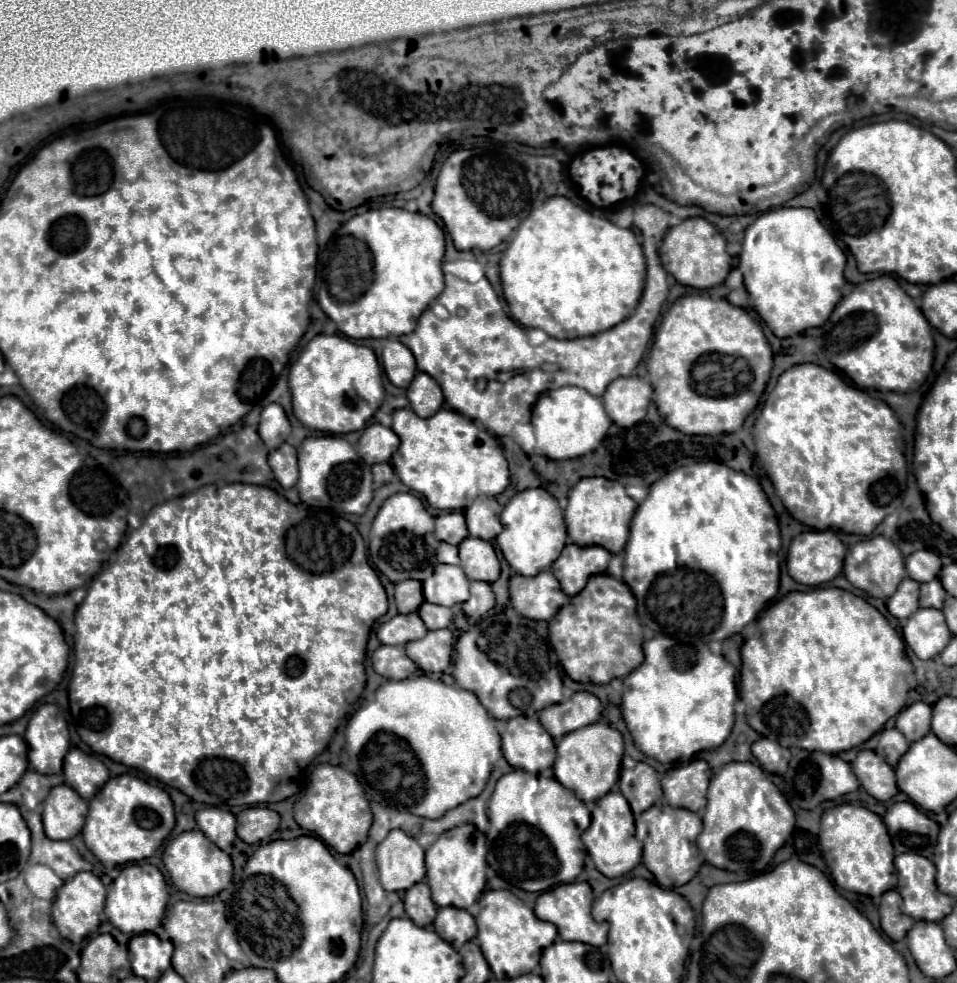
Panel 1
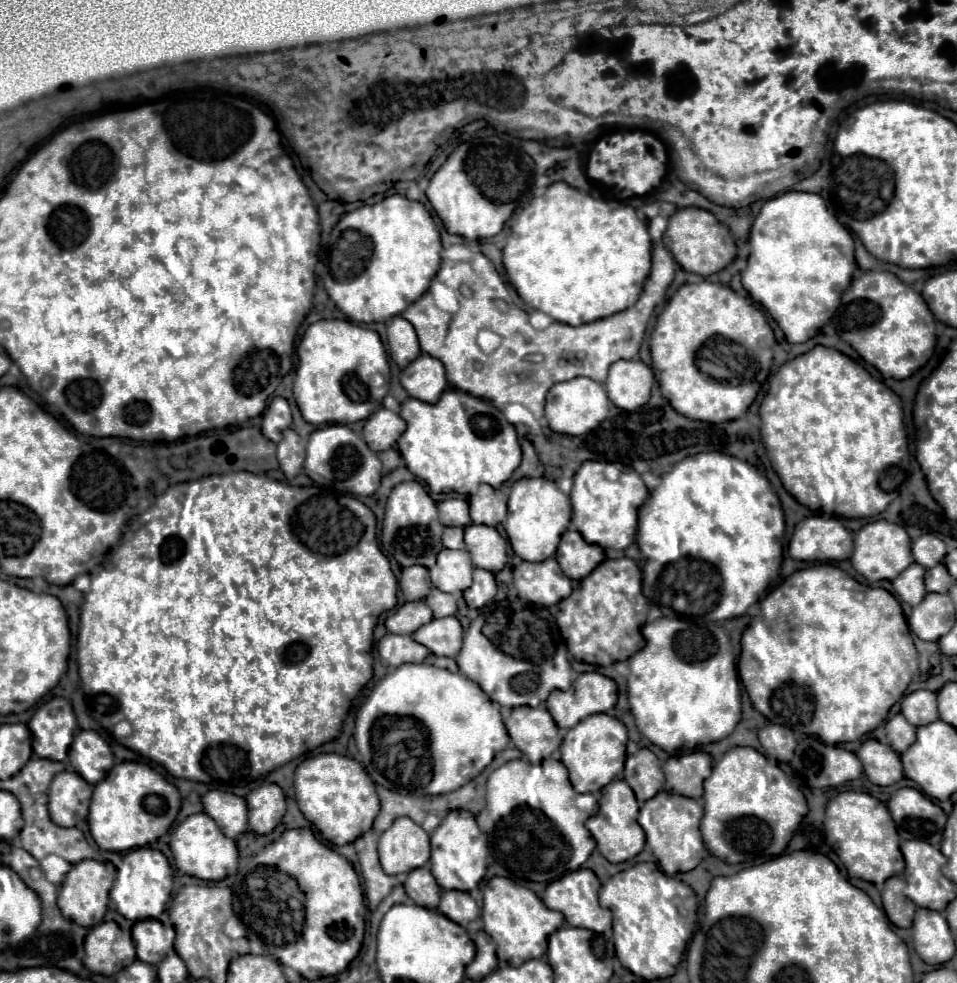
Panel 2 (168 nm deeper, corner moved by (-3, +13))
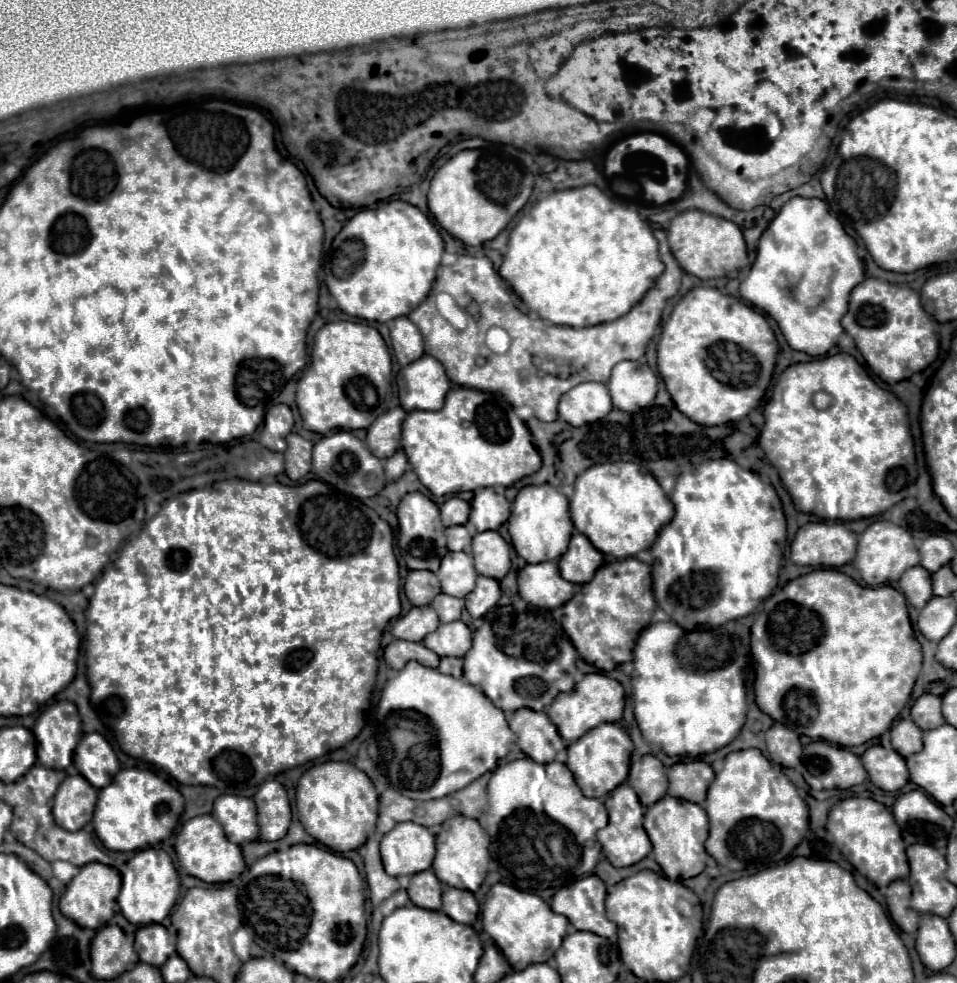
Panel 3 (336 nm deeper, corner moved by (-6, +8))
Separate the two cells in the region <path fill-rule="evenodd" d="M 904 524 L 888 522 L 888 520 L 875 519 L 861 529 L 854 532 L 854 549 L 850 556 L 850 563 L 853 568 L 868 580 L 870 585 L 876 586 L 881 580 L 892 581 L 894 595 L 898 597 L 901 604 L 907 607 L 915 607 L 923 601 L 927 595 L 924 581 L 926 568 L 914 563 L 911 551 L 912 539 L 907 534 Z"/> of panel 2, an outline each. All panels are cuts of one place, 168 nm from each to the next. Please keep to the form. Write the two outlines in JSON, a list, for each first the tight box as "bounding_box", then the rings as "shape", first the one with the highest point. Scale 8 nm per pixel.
[{"bounding_box":[850,519,914,586],"shape":[[[875,519],[861,529],[854,532],[854,549],[850,556],[853,568],[868,580],[870,585],[876,586],[881,580],[892,581],[903,573],[910,564],[914,564],[911,551],[912,539],[907,534],[904,524]]]},{"bounding_box":[892,564,927,607],"shape":[[[910,564],[902,574],[892,580],[894,595],[898,597],[901,604],[907,607],[915,607],[923,601],[923,597],[927,595],[927,589],[924,581],[926,568],[920,564]]]}]

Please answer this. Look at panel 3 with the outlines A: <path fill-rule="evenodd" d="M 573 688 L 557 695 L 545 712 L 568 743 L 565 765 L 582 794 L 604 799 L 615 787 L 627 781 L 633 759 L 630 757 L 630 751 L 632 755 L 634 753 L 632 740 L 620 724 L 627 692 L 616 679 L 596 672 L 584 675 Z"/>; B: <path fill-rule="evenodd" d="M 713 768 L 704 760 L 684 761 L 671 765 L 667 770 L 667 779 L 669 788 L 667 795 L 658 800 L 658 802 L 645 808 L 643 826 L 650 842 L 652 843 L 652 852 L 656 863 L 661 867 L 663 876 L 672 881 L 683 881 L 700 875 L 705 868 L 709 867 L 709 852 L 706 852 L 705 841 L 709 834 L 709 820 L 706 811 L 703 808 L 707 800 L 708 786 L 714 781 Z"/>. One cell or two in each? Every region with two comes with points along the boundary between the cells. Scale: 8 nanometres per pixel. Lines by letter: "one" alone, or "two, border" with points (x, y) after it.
A: two, border (619, 723), (616, 721), (601, 722), (568, 743)
B: two, border (667, 794), (695, 802), (702, 806)

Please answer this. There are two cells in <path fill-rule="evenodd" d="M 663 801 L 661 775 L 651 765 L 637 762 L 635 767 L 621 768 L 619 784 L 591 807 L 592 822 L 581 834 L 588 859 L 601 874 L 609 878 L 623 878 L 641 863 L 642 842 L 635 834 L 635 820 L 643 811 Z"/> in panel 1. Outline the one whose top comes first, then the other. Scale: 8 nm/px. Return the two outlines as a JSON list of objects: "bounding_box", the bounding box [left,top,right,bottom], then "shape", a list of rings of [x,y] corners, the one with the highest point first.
[{"bounding_box":[617,762,663,819],"shape":[[[637,762],[632,768],[621,768],[617,789],[630,804],[636,819],[643,811],[663,801],[661,775],[644,762]]]},{"bounding_box":[581,789,642,878],"shape":[[[613,789],[591,807],[592,822],[581,834],[581,841],[587,849],[588,859],[601,874],[609,878],[623,878],[641,863],[642,842],[635,834],[635,816],[630,804],[619,790]]]}]

